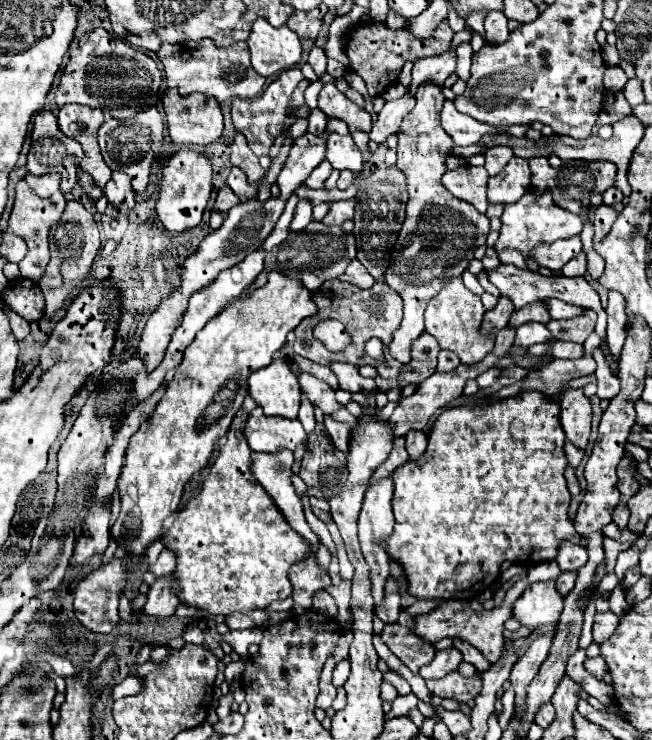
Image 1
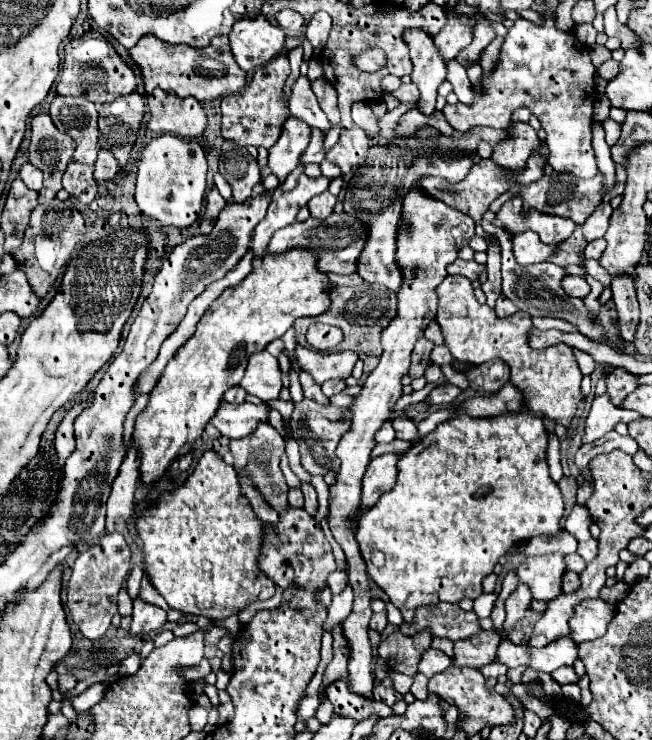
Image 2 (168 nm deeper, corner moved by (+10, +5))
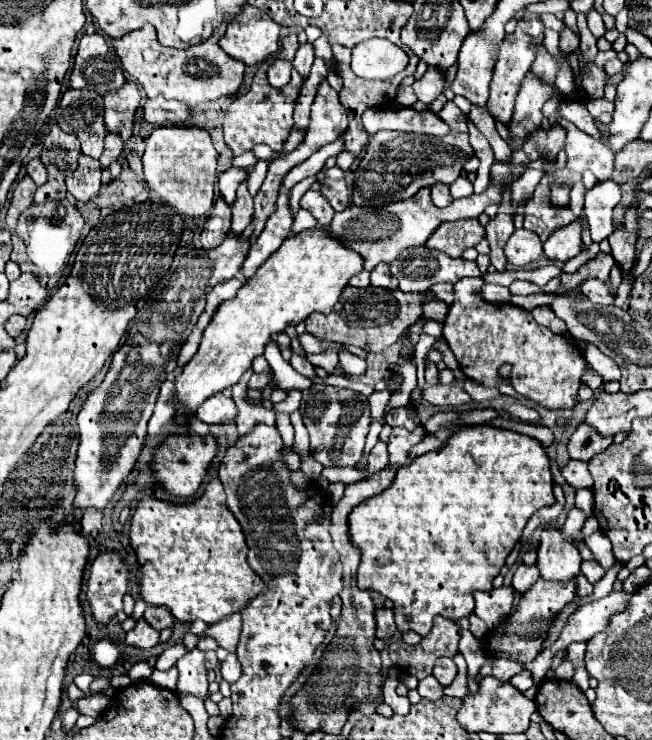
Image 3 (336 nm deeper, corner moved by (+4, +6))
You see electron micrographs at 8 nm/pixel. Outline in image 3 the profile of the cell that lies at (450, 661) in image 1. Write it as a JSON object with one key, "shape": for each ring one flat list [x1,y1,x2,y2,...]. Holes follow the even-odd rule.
{"shape":[[443,657,443,659,437,659,435,667,433,667,433,677,443,685,443,687,449,687,453,683,457,675,457,665,451,657]]}

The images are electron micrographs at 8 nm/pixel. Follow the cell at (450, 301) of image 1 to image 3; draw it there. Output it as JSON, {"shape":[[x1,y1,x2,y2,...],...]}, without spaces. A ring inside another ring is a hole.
{"shape":[[465,277,455,283,455,301,449,307,447,319,443,323,443,337,449,343,451,351,455,353,465,377,485,387,497,387,501,381,499,367,503,363,509,363,513,367,509,373,509,381,517,393,537,401,539,405,547,409,571,409,573,405,577,405,575,397,581,385,581,375,585,371,585,357,581,349,575,345,575,341,569,335,557,335,549,331,547,327,537,325,529,311,513,303,489,303,481,299,477,293,471,291,471,281,477,281,477,279]]}

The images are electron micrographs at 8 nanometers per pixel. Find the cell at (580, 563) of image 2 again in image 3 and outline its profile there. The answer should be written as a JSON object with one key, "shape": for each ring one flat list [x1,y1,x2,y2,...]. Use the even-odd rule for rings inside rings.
{"shape":[[583,561,581,563,581,573,589,579,589,583,597,583,605,575,605,569,597,561]]}

